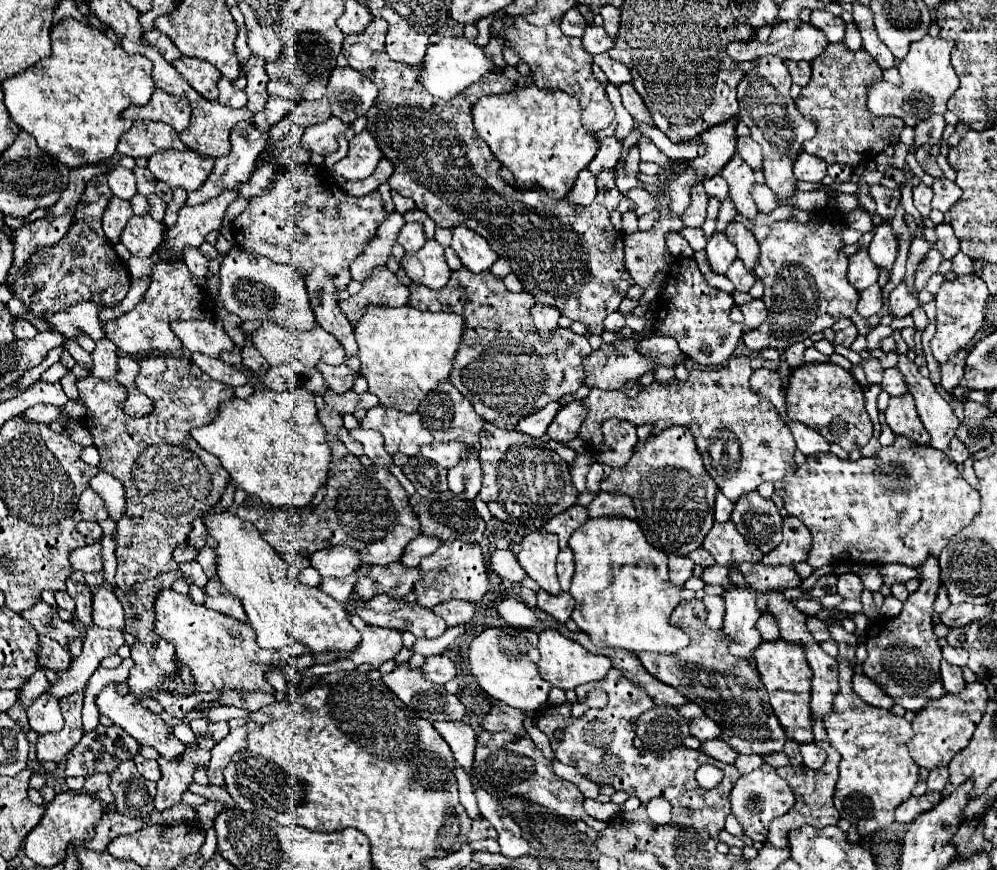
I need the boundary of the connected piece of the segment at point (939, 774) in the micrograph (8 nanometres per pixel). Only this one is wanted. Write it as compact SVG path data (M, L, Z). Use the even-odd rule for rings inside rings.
M936 767L936 769L932 769L930 771L930 775L928 775L928 779L926 779L926 783L928 783L928 789L930 791L942 791L944 789L944 785L948 783L948 769L946 767Z

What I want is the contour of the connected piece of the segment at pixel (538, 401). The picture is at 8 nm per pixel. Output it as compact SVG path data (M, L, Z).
M460 267L458 271L452 271L448 285L438 291L424 289L422 285L410 285L410 305L430 311L452 311L466 319L466 331L456 355L456 365L450 373L450 383L472 401L482 419L500 429L514 429L520 419L540 411L550 401L560 401L562 397L576 393L584 385L582 359L592 351L588 339L569 328L558 326L552 337L544 341L540 333L536 333L536 325L528 313L528 293L508 291L502 279L494 277L490 271L472 273Z

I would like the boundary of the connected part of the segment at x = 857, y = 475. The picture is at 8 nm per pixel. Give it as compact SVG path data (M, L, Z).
M896 437L896 441L894 441L892 447L884 447L876 457L864 457L864 459L858 459L858 461L842 461L842 459L838 459L832 453L810 455L806 459L806 463L796 469L794 475L788 475L784 479L782 489L784 489L784 509L786 509L786 513L798 517L808 527L808 531L812 535L812 547L808 551L806 563L812 565L814 569L820 569L824 565L854 563L854 561L870 563L870 565L878 565L878 563L900 563L900 565L906 565L906 567L920 567L920 563L926 557L930 557L930 555L938 557L940 551L944 549L944 545L950 541L950 537L956 535L964 525L968 525L974 519L974 515L980 511L980 495L978 495L976 489L972 489L961 477L957 470L957 464L946 455L944 459L944 455L938 449L932 449L930 445L922 445L922 447L910 445L910 441L906 437Z

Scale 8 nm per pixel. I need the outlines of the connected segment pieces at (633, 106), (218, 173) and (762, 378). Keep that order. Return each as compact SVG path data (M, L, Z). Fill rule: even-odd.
M622 83L620 87L620 95L622 95L622 105L626 107L626 111L632 115L634 121L646 121L650 123L650 113L644 105L644 101L640 99L640 95L636 93L636 89L630 85L630 83Z
M270 95L268 103L266 103L266 109L252 115L250 119L246 121L240 121L232 127L232 133L230 133L230 143L232 143L232 151L226 155L226 157L218 157L214 161L214 171L212 175L208 177L208 181L204 183L202 189L194 191L194 193L188 193L188 199L186 203L188 205L198 205L198 203L204 203L204 201L210 201L210 199L216 199L222 189L234 189L236 185L244 183L250 179L250 173L254 171L254 165L256 165L256 157L260 155L260 151L264 149L266 141L268 141L268 131L272 125L276 125L286 113L290 113L294 107L294 103L286 97L276 97L276 95Z
M770 369L754 371L754 375L750 379L750 387L776 407L782 421L790 421L788 409L786 409L786 397L784 397L784 389L782 389L784 383L782 383L782 377L778 375L778 371L770 371Z

